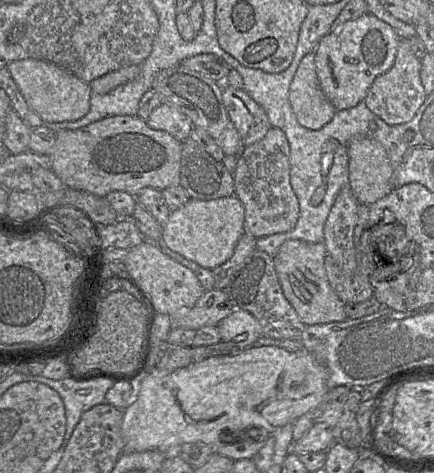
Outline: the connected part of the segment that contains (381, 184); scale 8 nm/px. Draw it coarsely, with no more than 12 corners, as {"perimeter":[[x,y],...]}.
{"perimeter":[[378,141],[348,144],[348,184],[360,204],[393,189]]}

